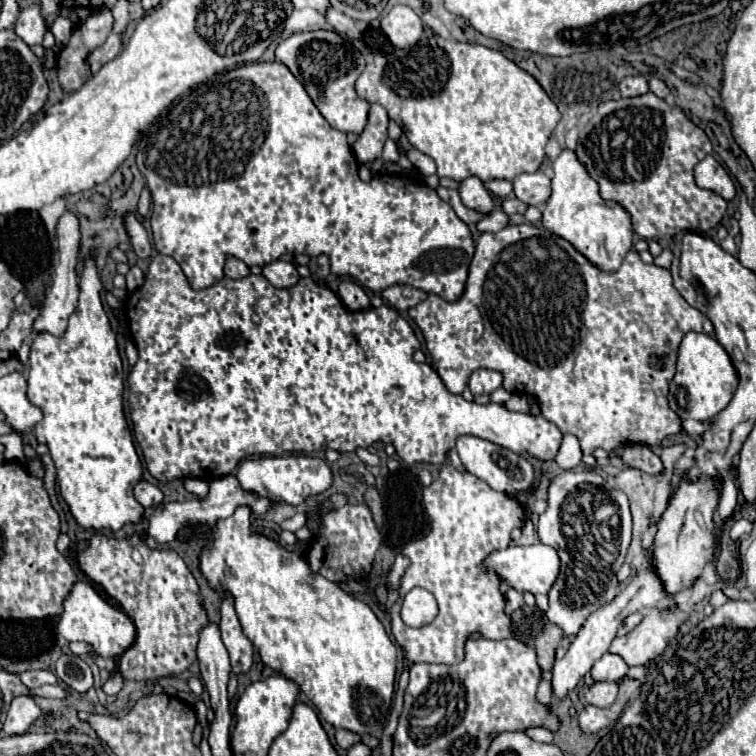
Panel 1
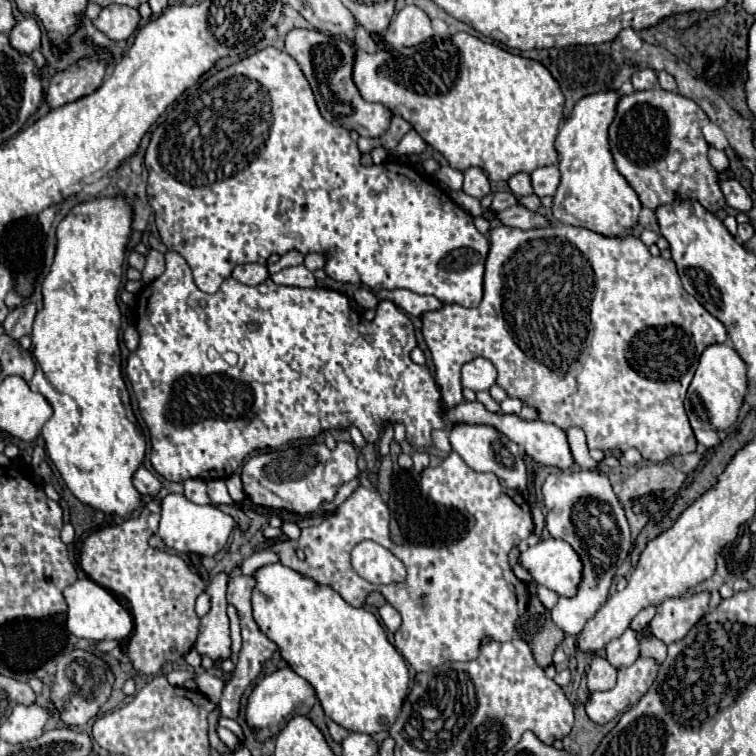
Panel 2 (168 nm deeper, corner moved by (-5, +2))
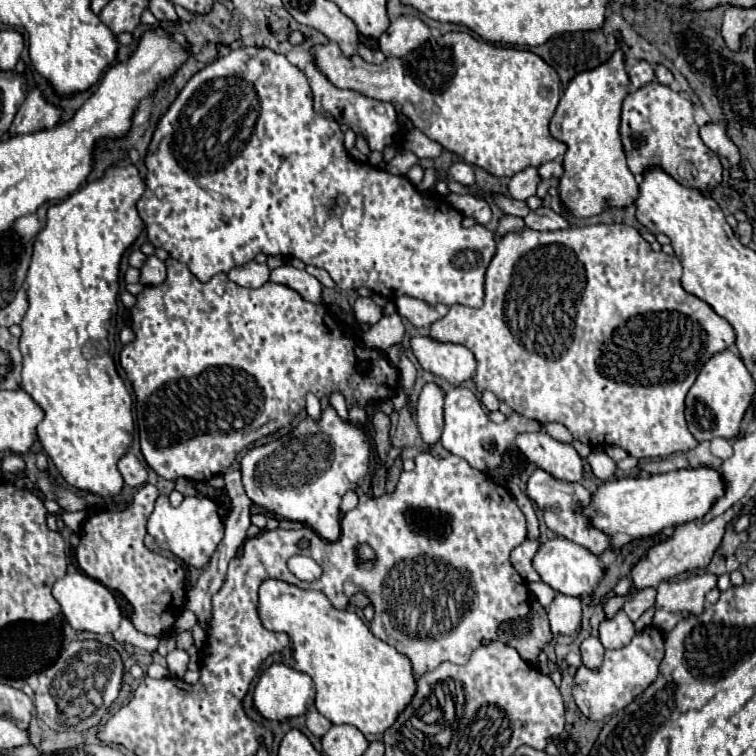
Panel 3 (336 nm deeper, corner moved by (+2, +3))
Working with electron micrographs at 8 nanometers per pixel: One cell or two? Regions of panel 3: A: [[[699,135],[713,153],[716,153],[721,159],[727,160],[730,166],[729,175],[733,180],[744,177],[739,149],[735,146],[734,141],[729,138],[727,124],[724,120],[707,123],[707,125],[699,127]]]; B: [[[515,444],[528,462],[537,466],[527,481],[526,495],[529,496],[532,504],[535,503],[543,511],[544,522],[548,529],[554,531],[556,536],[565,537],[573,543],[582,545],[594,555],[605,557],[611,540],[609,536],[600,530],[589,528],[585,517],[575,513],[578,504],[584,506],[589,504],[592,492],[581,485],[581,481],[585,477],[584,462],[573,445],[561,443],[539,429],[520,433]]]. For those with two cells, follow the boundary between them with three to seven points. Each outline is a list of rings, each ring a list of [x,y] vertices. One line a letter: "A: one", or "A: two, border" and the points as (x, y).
A: one
B: two, border (537, 468), (543, 468), (556, 478), (562, 480), (580, 482)

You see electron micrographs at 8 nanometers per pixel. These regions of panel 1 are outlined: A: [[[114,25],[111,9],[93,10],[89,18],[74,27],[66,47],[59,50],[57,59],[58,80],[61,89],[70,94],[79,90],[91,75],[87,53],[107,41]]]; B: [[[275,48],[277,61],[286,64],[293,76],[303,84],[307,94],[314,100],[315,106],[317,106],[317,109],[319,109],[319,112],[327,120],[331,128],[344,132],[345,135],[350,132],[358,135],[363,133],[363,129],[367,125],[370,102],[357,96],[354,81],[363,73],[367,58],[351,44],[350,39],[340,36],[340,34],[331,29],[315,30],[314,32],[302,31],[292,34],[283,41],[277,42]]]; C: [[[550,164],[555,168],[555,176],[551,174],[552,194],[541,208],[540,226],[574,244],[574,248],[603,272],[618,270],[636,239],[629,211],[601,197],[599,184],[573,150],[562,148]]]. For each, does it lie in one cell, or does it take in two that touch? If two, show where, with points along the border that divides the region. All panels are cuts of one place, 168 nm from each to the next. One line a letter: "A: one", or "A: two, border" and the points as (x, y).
A: one
B: one
C: one

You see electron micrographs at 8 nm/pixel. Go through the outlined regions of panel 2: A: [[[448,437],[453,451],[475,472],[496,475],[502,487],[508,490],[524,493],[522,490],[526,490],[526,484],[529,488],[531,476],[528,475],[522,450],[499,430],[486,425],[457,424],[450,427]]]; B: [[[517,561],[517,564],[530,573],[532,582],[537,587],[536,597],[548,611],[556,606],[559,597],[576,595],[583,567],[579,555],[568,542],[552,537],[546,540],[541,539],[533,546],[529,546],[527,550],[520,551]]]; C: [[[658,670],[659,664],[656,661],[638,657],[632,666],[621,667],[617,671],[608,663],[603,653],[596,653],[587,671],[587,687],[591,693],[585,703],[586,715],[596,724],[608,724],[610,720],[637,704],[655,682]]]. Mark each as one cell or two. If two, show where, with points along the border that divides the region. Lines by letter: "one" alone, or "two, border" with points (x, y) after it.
A: one
B: two, border (536, 586), (538, 584), (543, 585), (559, 596)
C: two, border (617, 671), (615, 684), (610, 689), (596, 690), (591, 693)

